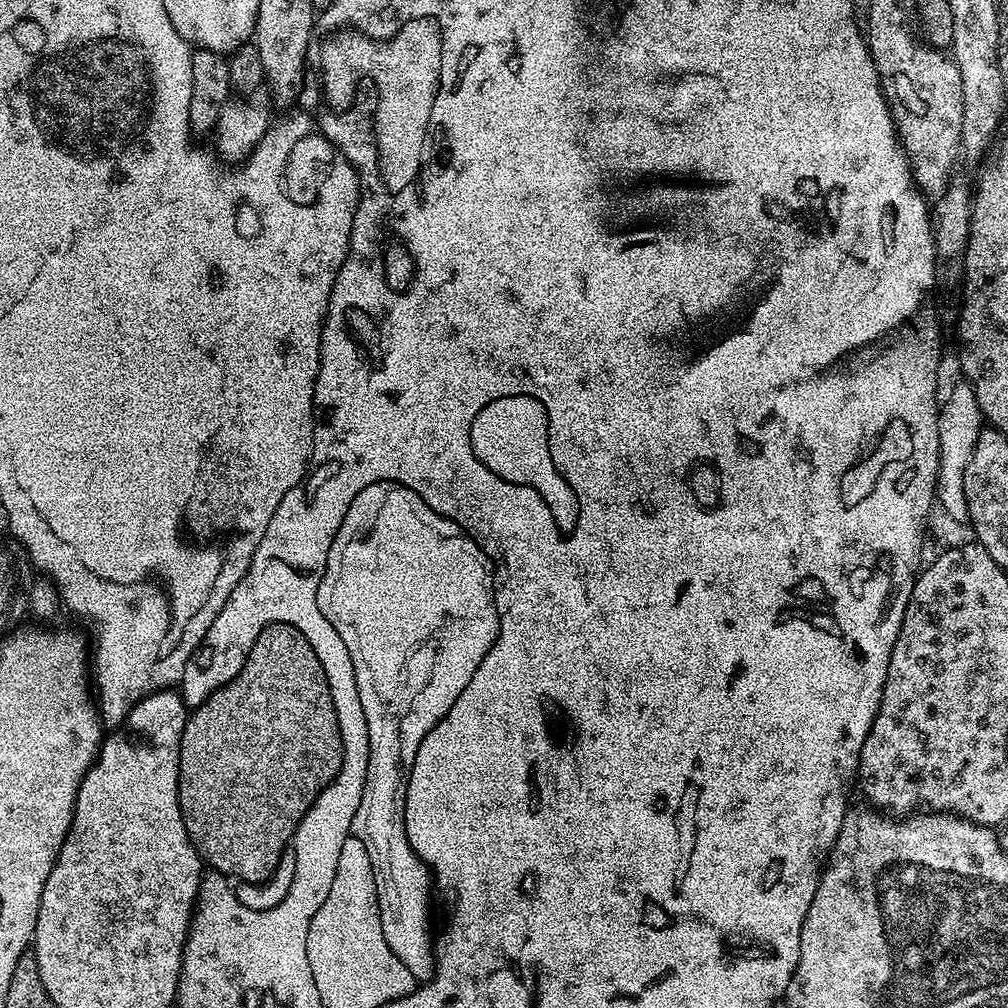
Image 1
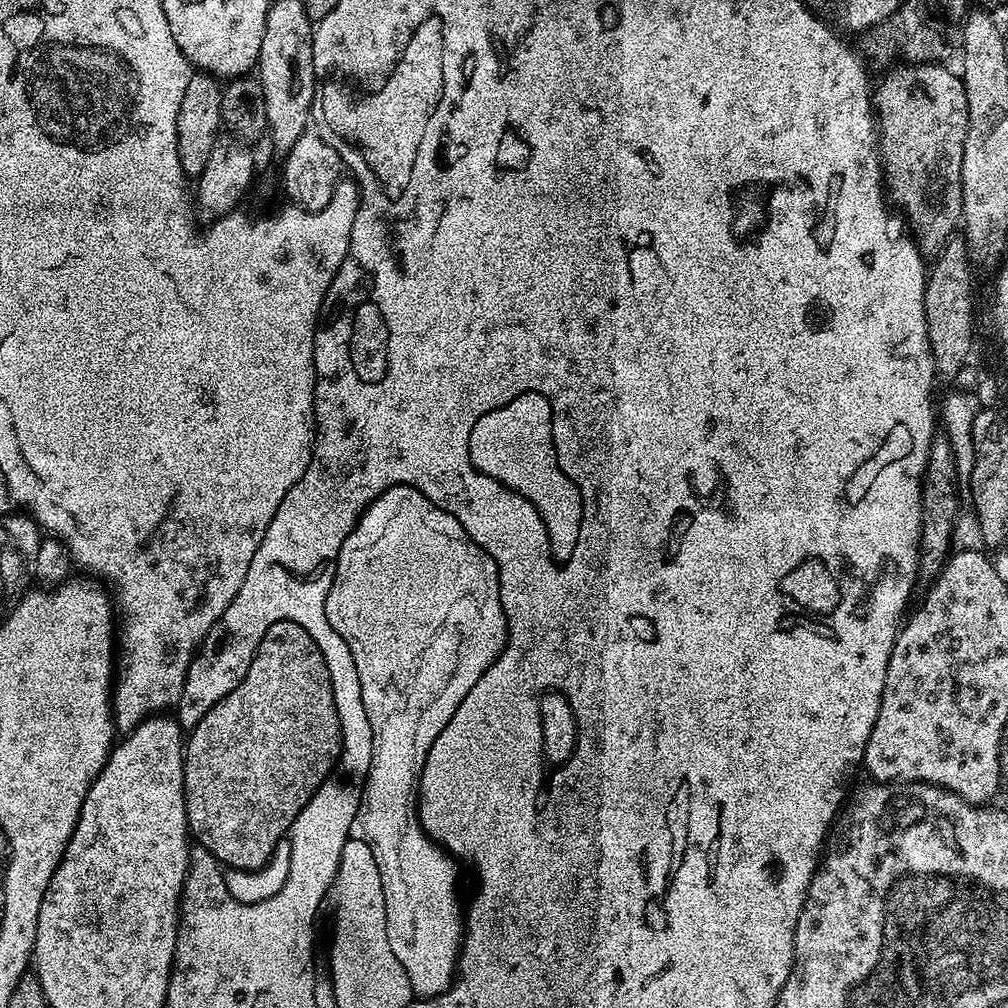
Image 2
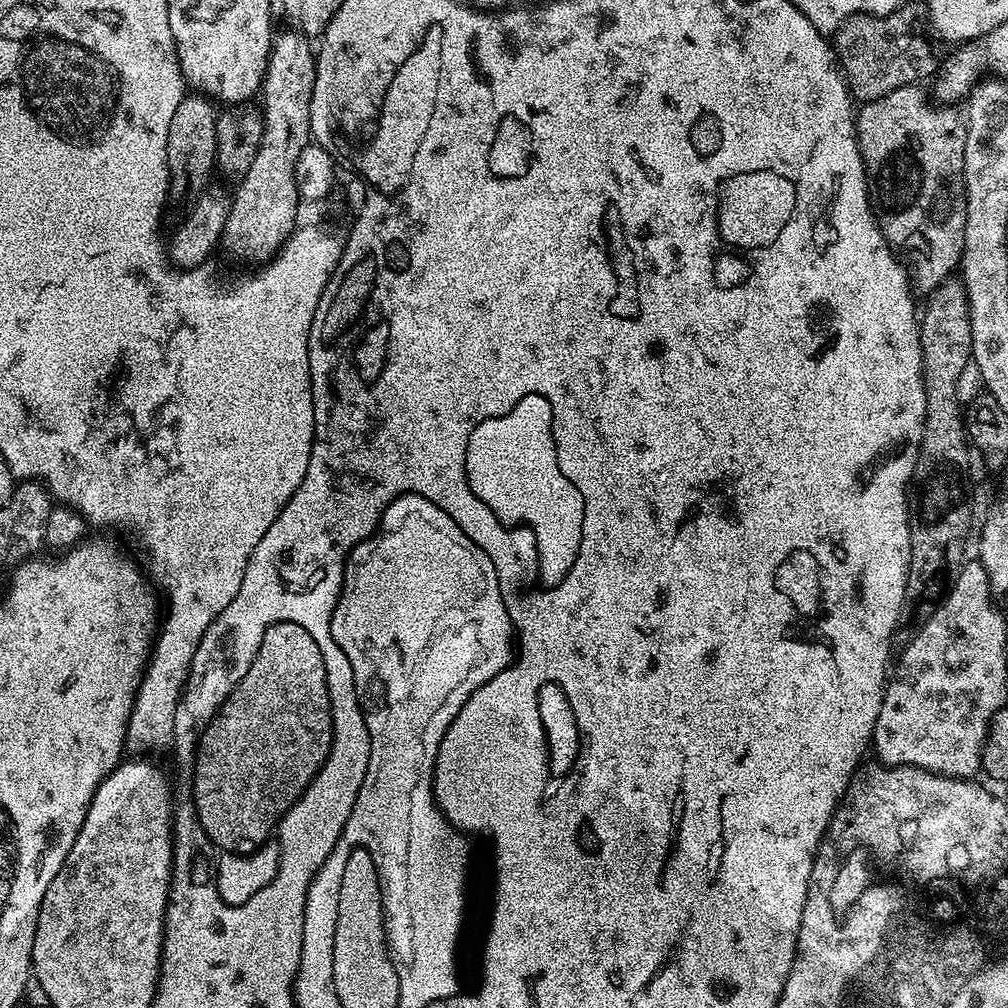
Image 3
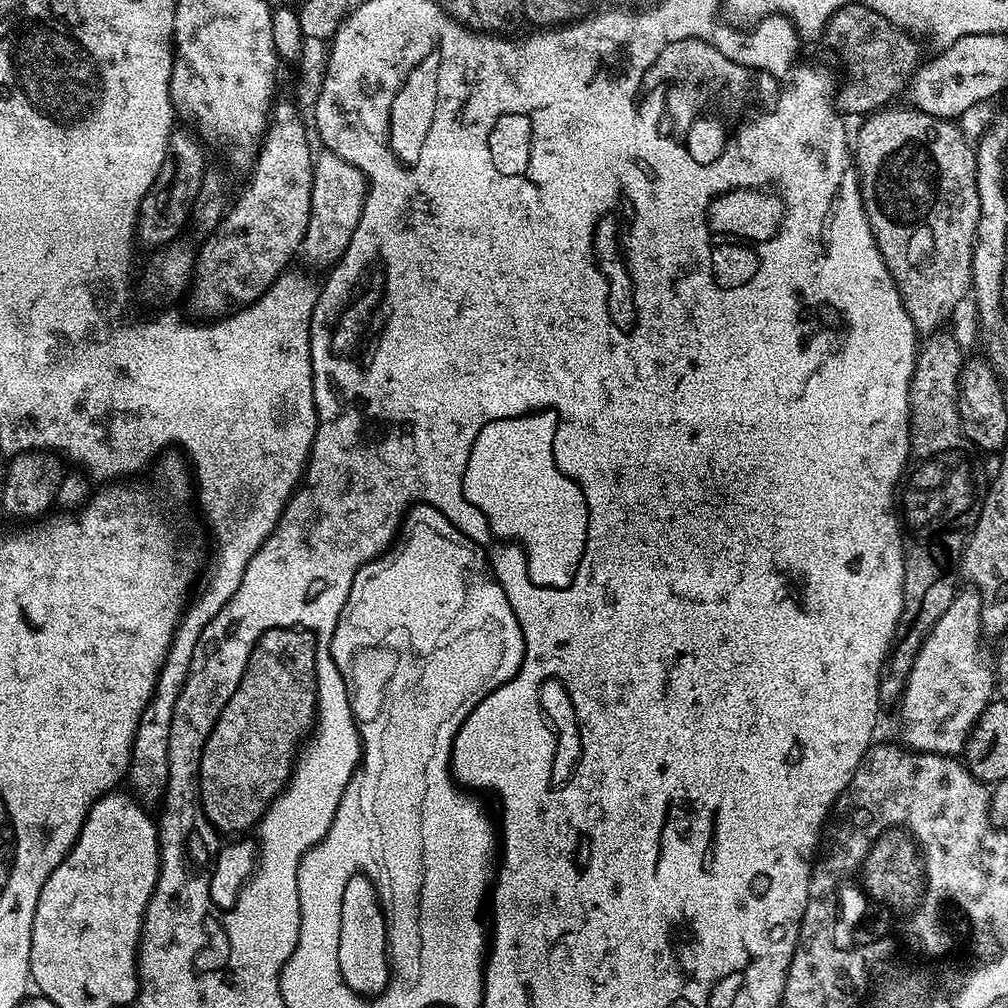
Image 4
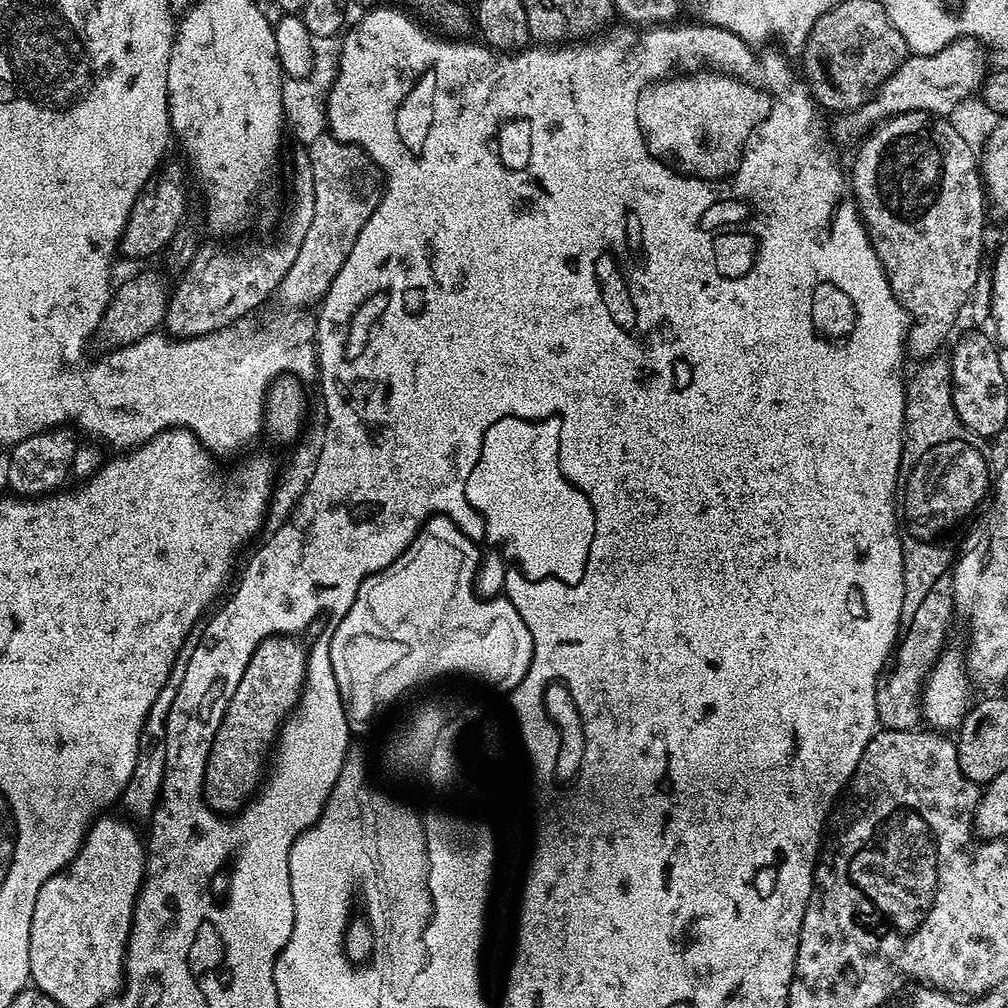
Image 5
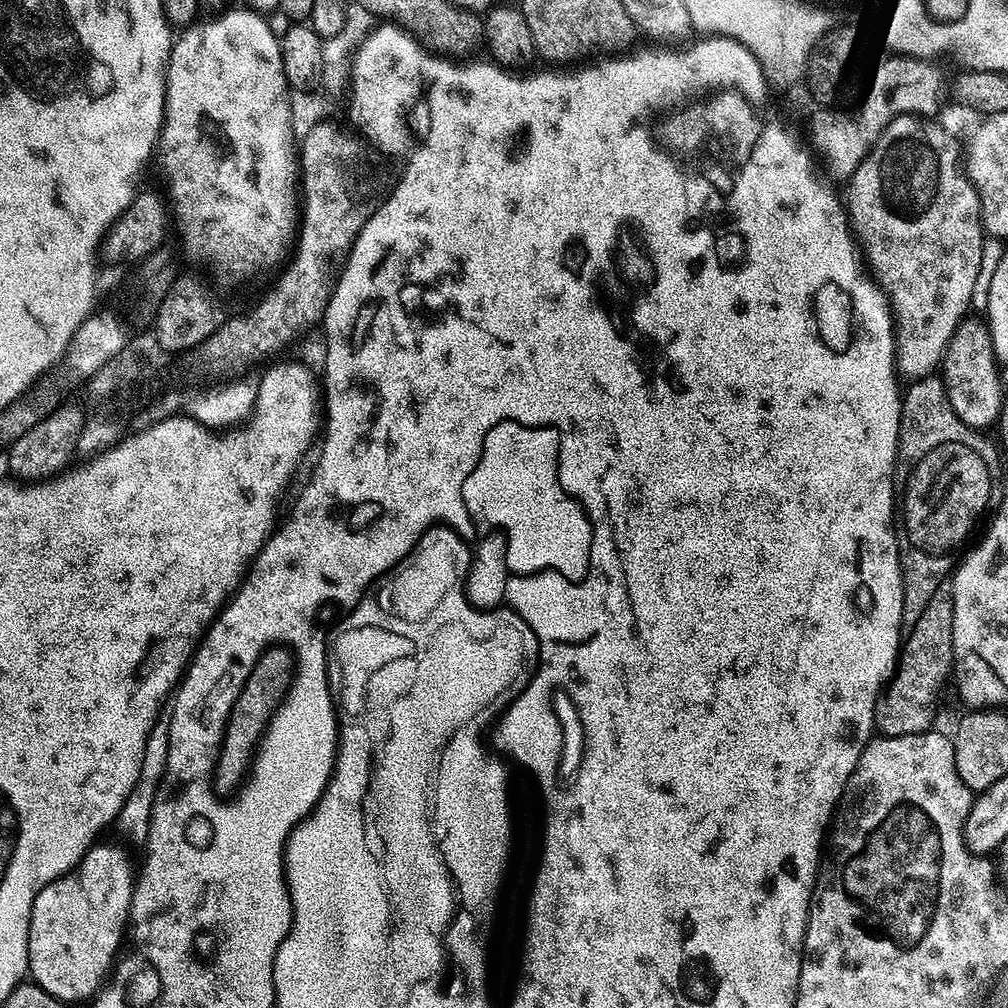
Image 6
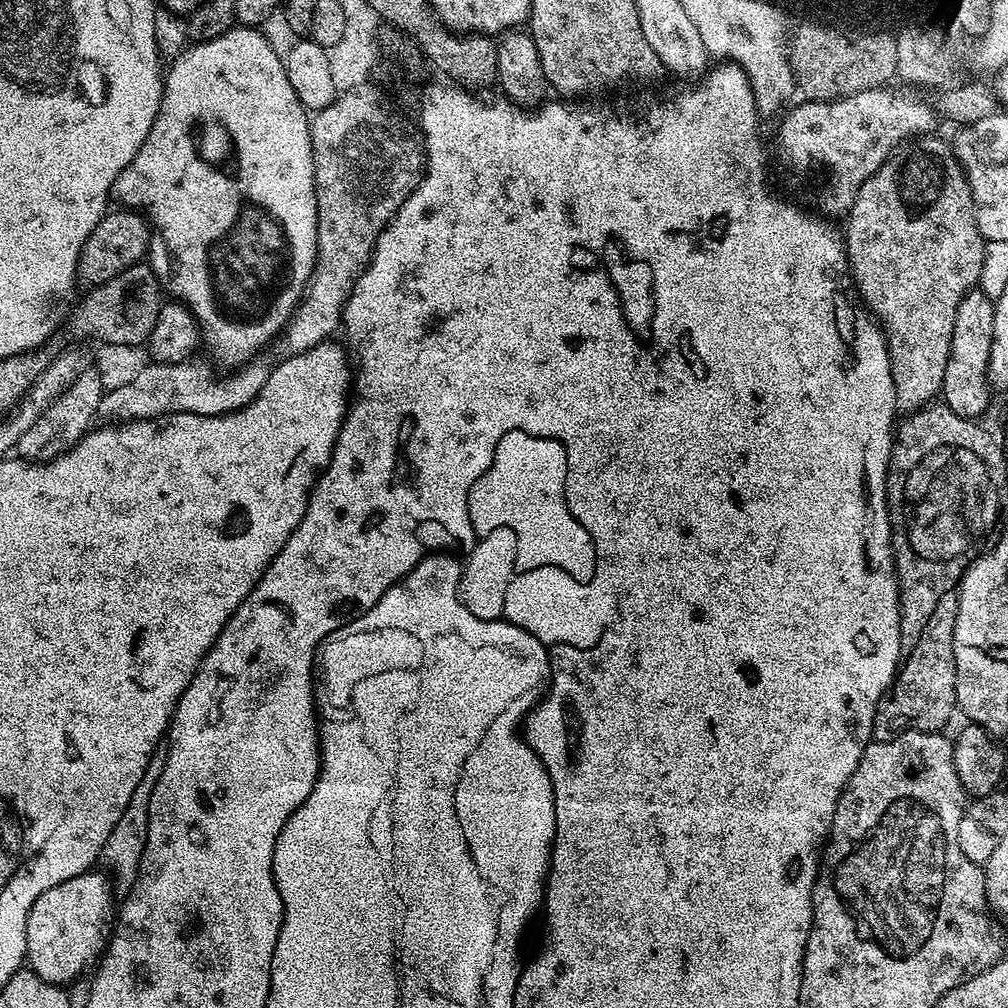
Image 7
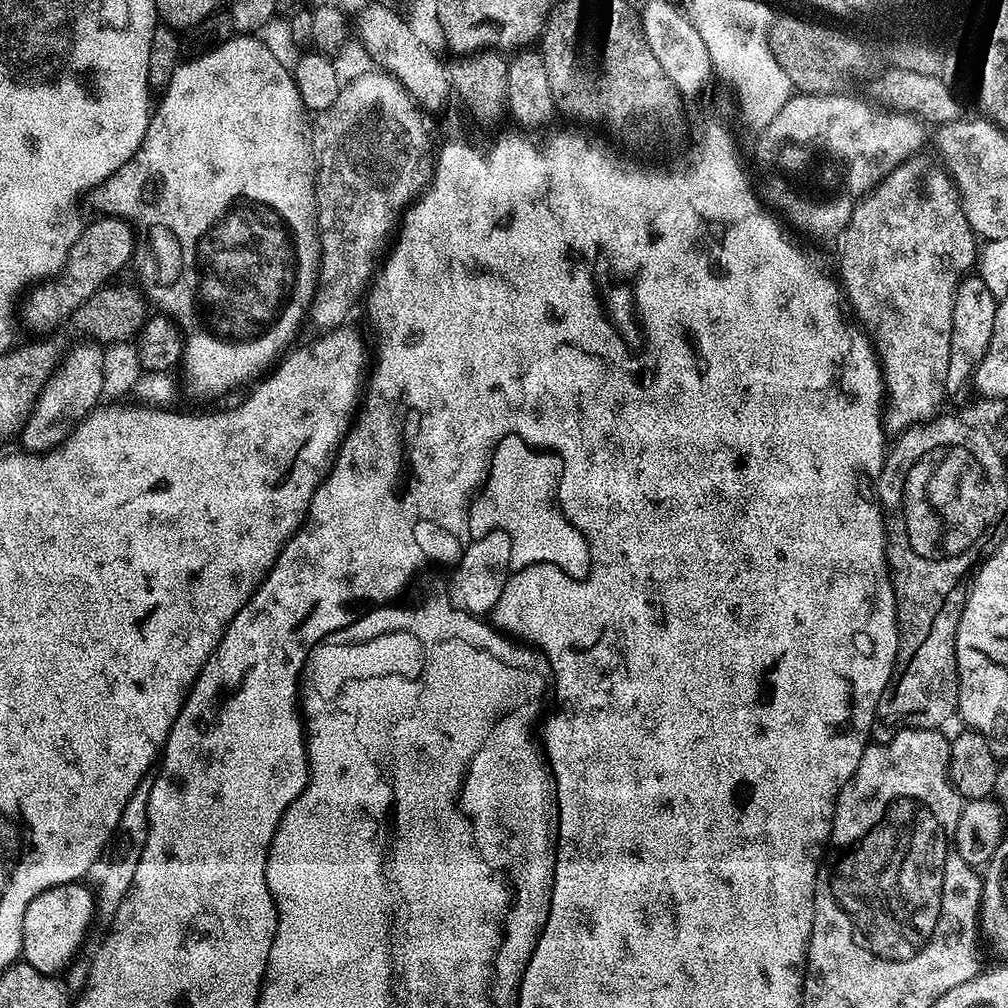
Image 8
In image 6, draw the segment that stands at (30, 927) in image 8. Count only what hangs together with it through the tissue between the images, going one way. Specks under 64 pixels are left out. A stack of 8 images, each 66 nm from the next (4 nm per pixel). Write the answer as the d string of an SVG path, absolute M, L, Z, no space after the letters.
M104 843L89 848L71 872L65 872L46 885L32 903L28 931L28 972L37 986L46 990L46 994L63 1000L68 1006L72 1006L75 1000L91 1001L99 993L106 977L113 971L114 961L121 951L120 939L123 936L125 939L128 928L134 866L132 870L132 864L122 849Z

